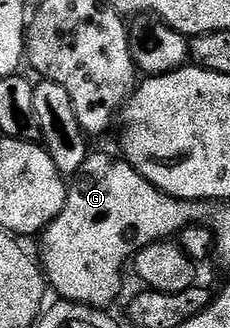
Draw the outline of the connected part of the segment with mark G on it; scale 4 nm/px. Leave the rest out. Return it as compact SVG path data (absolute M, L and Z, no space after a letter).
M103 152L97 153L96 156L95 153L88 155L79 175L70 181L67 190L67 201L64 204L64 209L61 210L61 214L57 215L57 218L52 221L47 228L43 229L41 239L39 240L43 241L39 244L39 252L37 251L38 263L42 267L50 291L52 293L56 292L56 294L59 295L56 297L62 298L64 301L73 304L85 304L88 308L98 308L100 310L106 309L108 307L106 304L111 304L118 298L119 291L123 288L123 267L125 267L126 264L128 267L129 261L137 255L142 248L149 246L150 244L158 244L166 241L168 238L174 237L176 234L182 232L187 225L198 224L208 219L206 217L208 208L206 203L197 200L178 200L172 196L166 196L160 188L150 184L149 181L147 181L147 179L144 178L131 164L128 164L126 160L120 158L118 155L115 156L106 156Z

